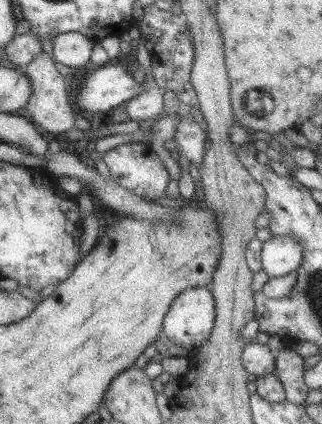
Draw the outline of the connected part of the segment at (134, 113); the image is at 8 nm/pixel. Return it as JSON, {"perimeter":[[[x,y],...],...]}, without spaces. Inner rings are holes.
{"perimeter":[[[138,39],[137,49],[137,63],[144,71],[144,80],[142,81],[142,93],[140,96],[136,95],[132,100],[125,103],[126,117],[132,121],[144,121],[155,119],[158,114],[162,113],[163,89],[156,85],[151,73],[152,58],[148,50],[143,45],[143,40]]]}

